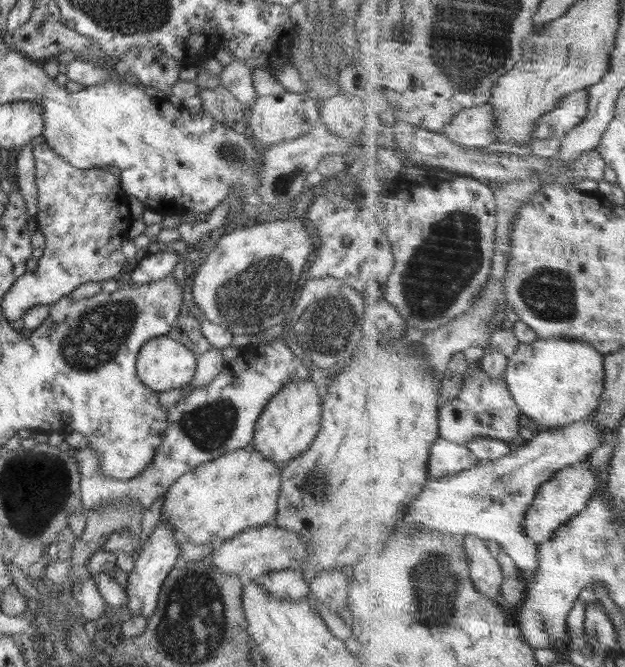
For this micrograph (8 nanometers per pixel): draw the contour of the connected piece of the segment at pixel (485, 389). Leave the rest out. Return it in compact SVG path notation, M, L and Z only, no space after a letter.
M467 371L459 397L441 409L441 437L467 444L480 437L492 437L513 443L520 439L522 409L506 381L506 375L492 377L488 371Z

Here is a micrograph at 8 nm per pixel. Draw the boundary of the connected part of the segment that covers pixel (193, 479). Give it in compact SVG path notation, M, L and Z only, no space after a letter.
M246 447L228 452L214 460L194 467L174 481L165 492L165 505L161 510L160 521L170 521L178 534L194 544L208 544L212 538L230 539L250 527L261 527L273 524L278 512L278 496L280 492L280 476L282 464L264 457L255 448Z

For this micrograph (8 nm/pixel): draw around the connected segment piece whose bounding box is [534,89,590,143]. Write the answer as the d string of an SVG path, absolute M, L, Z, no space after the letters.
M584 89L573 92L562 99L556 109L546 113L534 131L534 142L542 143L548 138L561 140L572 129L579 127L590 114L590 91Z

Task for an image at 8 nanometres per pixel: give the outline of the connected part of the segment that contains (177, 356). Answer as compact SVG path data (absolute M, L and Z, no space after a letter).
M167 335L147 340L136 358L136 375L156 392L179 390L192 381L196 355Z

